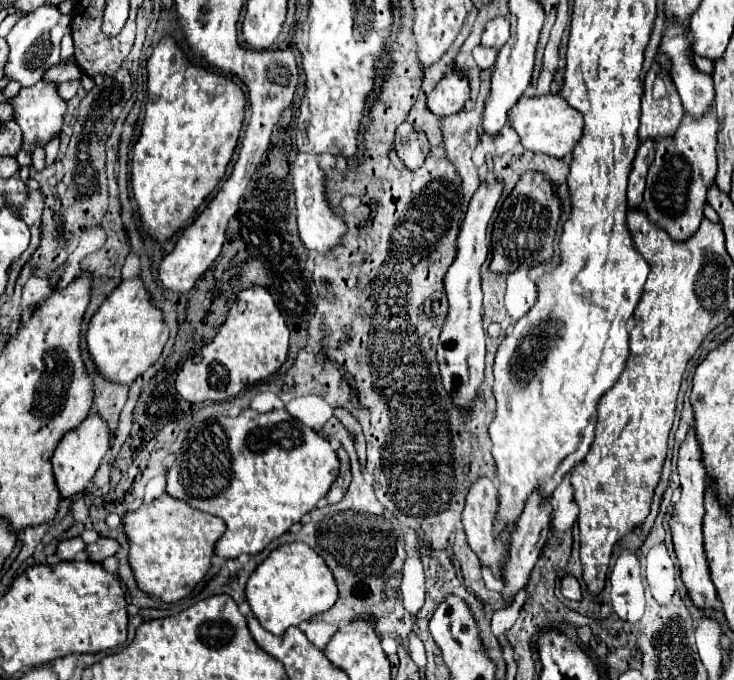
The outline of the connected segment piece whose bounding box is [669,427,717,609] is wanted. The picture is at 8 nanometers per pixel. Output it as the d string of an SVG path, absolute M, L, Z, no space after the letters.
M693 427L687 431L687 437L679 449L677 473L679 473L679 481L681 481L681 499L675 503L673 517L671 517L669 525L671 525L671 533L673 533L675 553L677 553L679 567L681 567L681 577L683 577L683 583L685 583L693 603L701 609L713 609L713 605L717 601L717 591L715 591L715 585L709 575L709 565L707 565L707 559L703 553L703 533L701 533L703 515L705 515L703 491L705 491L707 471L705 471L705 465L701 459L701 447L699 447L699 441L695 437Z

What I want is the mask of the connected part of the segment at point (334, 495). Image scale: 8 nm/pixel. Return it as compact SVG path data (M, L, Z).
M337 449L337 457L339 457L339 463L341 463L341 467L339 467L339 475L337 475L335 483L331 485L329 493L325 495L325 501L327 501L327 503L331 503L331 505L333 505L333 503L339 503L339 501L343 499L343 495L345 495L345 491L347 491L349 483L351 483L349 457L347 457L345 449Z

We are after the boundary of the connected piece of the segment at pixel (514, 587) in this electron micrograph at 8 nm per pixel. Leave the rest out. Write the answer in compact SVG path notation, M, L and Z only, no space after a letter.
M531 495L531 499L527 499L527 507L523 509L523 515L519 517L519 523L515 527L515 531L511 533L511 545L509 545L509 559L505 561L503 567L503 599L505 601L513 601L513 597L525 589L525 585L529 583L531 571L541 555L541 549L545 547L545 541L549 537L549 513L551 513L551 505L549 499L543 499L543 503L539 503L539 499L535 499L535 495Z

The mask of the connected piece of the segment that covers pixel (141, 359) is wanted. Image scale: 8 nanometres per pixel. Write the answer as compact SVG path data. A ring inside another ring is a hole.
M139 275L125 279L119 283L119 287L115 287L115 291L91 317L87 329L89 353L97 363L103 379L127 385L131 385L159 359L167 339L169 327L165 325L165 315L151 303L151 295Z

